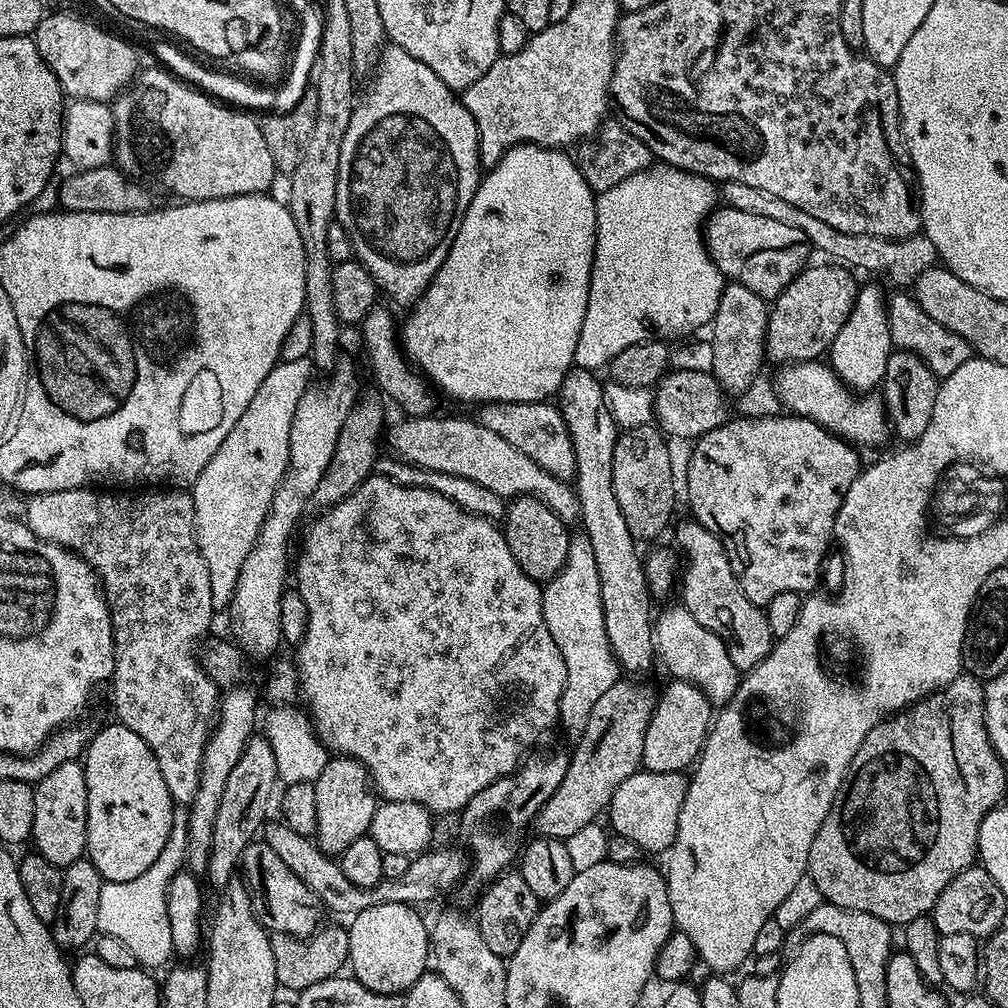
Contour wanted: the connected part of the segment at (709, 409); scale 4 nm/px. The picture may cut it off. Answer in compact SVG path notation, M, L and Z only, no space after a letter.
M680 368L665 372L660 383L655 385L652 398L654 420L660 431L673 441L688 440L687 442L695 442L710 430L727 424L730 419L728 403L729 397L711 371Z

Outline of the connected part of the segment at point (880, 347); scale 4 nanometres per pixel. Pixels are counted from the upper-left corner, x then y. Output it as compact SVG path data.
M876 284L861 285L857 289L854 309L846 323L834 338L828 351L829 365L839 374L841 380L856 392L870 392L881 385L886 364L894 350L889 330L887 299Z

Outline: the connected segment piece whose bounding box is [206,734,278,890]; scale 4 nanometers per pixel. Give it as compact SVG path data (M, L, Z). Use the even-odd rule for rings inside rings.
M253 734L246 742L246 750L242 750L242 758L238 758L234 770L230 770L230 778L226 778L222 802L218 802L218 814L214 814L214 834L210 834L208 847L207 887L209 884L214 890L221 890L226 882L230 882L232 875L237 873L246 846L261 835L269 819L268 807L271 804L273 807L276 786L278 788L278 779L270 742L263 734Z

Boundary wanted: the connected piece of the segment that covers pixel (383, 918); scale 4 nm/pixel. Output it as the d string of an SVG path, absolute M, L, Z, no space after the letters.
M379 904L351 917L348 964L351 975L362 986L382 994L403 994L429 967L430 928L416 912L415 907L406 904Z

